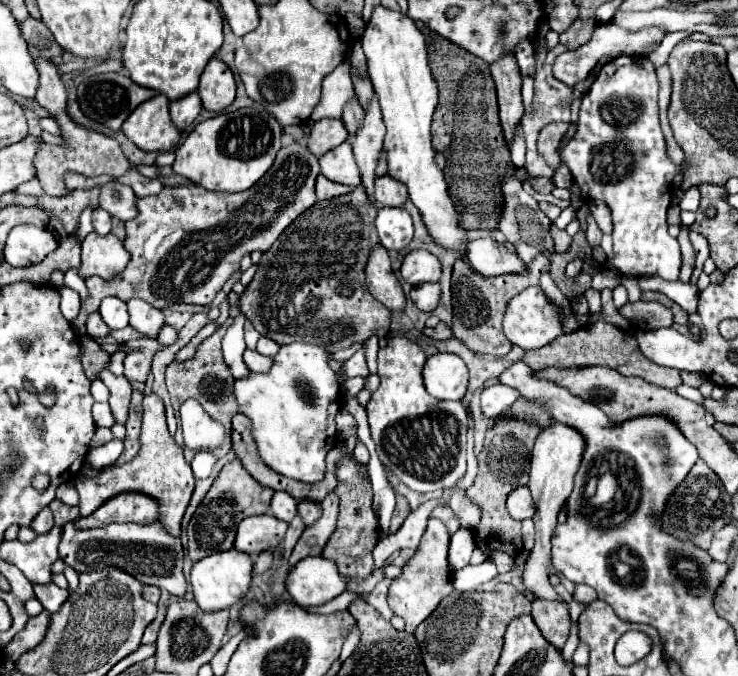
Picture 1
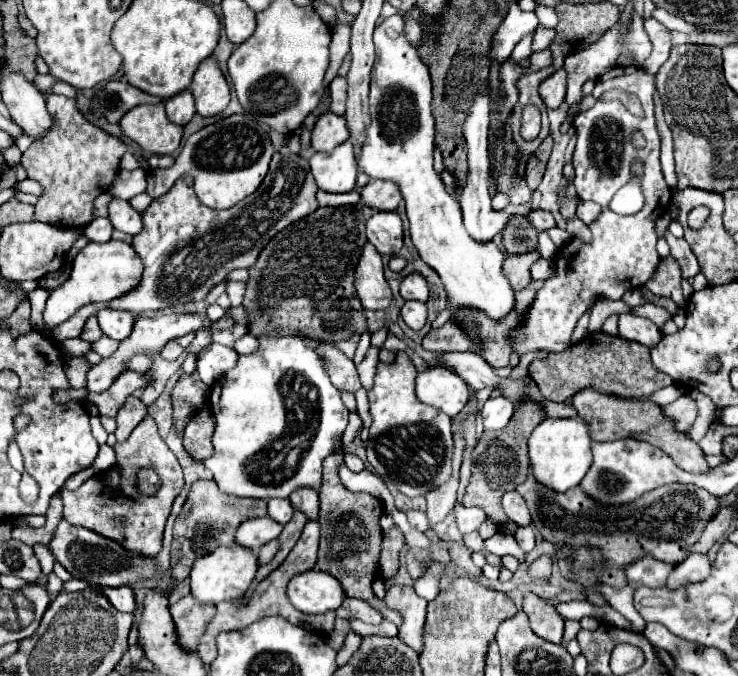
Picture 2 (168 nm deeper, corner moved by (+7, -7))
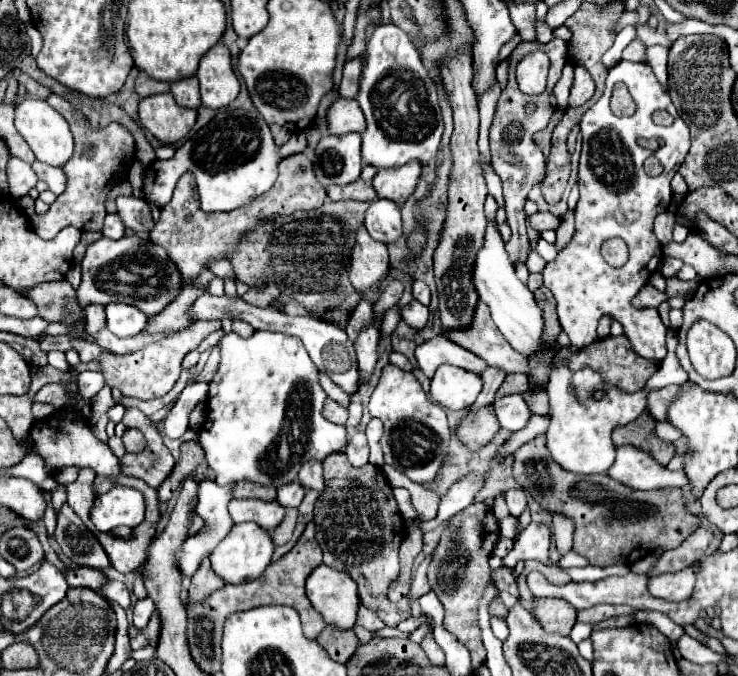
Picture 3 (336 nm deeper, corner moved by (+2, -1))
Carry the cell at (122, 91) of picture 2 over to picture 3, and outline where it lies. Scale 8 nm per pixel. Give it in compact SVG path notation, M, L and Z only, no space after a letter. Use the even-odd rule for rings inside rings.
M139 74L137 82L135 82L135 90L141 98L153 96L153 94L161 94L161 92L169 92L169 82L161 82L155 78L147 78L147 74Z

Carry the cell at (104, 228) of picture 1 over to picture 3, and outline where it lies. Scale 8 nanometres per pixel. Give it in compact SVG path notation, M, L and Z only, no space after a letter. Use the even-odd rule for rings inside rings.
M107 214L105 226L103 226L103 236L111 238L111 240L119 240L125 236L125 224L117 214Z

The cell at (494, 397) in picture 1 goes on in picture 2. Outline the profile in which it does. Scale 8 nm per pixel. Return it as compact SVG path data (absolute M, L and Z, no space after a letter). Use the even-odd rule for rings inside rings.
M504 396L488 398L486 404L482 406L480 414L482 414L482 420L484 420L484 430L500 430L512 418L514 404Z

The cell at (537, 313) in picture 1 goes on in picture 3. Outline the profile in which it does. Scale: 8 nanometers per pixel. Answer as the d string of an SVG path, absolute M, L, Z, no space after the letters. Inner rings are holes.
M621 60L617 66L613 66L609 70L607 76L607 86L603 96L597 100L597 104L593 108L589 108L581 120L581 134L583 134L583 150L581 150L581 160L579 160L579 202L575 206L575 234L571 238L571 242L559 252L559 256L549 262L543 270L545 276L545 286L553 292L555 300L557 300L557 314L559 314L559 322L563 326L563 330L567 332L567 336L571 338L571 344L575 348L583 348L589 346L591 342L597 340L597 324L603 316L609 316L613 320L617 320L623 326L623 336L629 340L631 348L635 350L635 354L639 354L641 358L647 360L663 360L667 356L667 346L665 346L665 334L667 328L659 318L659 312L656 308L633 308L631 300L633 296L637 296L637 292L647 284L649 276L659 268L663 252L661 252L661 244L657 242L655 234L653 234L653 220L659 212L665 212L673 192L671 192L671 178L673 174L679 170L681 162L685 160L685 154L689 152L691 146L691 138L689 138L689 128L687 124L681 120L681 116L677 114L669 94L661 88L659 80L655 78L653 70L649 64L645 62L627 62ZM617 82L625 82L633 100L637 102L637 112L629 118L619 118L611 112L609 108L609 98L611 98L611 90ZM655 110L667 110L675 122L673 126L665 128L665 126L657 126L653 124L651 116ZM637 138L659 138L663 144L657 148L657 152L651 152L643 146L637 144ZM647 156L659 156L661 164L663 164L663 174L657 178L651 178L645 174L643 170L643 162ZM613 236L619 236L627 242L629 246L629 260L625 266L621 268L613 268L609 266L603 256L601 256L601 244Z

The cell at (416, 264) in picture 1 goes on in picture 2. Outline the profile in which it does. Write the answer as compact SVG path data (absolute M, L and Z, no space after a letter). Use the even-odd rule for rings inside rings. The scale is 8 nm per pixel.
M420 272L408 274L400 284L400 294L404 300L428 300L428 282Z

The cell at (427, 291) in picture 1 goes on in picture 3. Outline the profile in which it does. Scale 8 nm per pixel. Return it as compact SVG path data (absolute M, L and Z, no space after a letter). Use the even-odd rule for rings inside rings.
M411 300L411 304L403 306L401 316L403 316L403 320L405 320L407 326L411 326L411 328L415 328L415 330L421 330L421 328L427 324L429 310L427 310L427 306L423 306L421 302Z

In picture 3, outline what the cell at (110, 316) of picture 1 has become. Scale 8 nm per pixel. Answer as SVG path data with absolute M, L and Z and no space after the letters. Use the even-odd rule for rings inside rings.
M129 304L107 306L107 328L117 336L135 336L147 324L147 316Z

